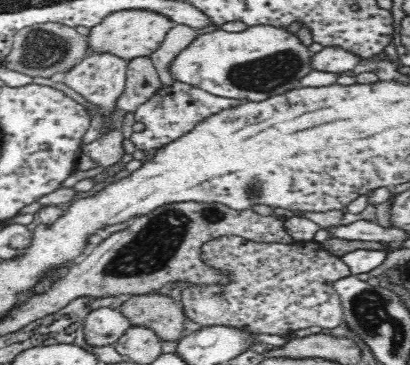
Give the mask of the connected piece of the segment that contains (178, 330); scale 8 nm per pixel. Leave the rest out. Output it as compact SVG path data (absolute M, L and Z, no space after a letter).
M131 294L121 310L131 326L145 326L156 333L162 342L174 342L187 333L184 311L168 295Z

